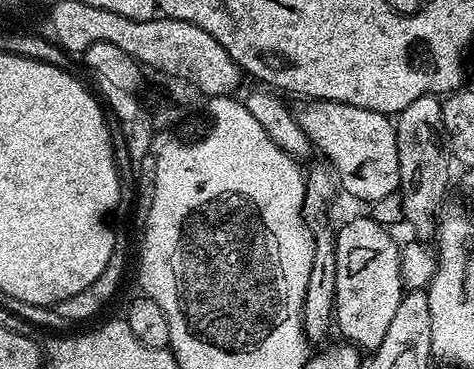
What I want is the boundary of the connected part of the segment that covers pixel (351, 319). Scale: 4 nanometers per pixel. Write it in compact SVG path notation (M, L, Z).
M373 216L354 218L336 230L334 247L336 248L336 292L334 293L334 317L336 330L343 334L349 345L357 346L359 351L372 352L380 348L380 340L384 340L384 332L388 332L388 324L392 324L392 315L400 308L400 300L404 293L400 276L400 246L394 243L387 227Z

